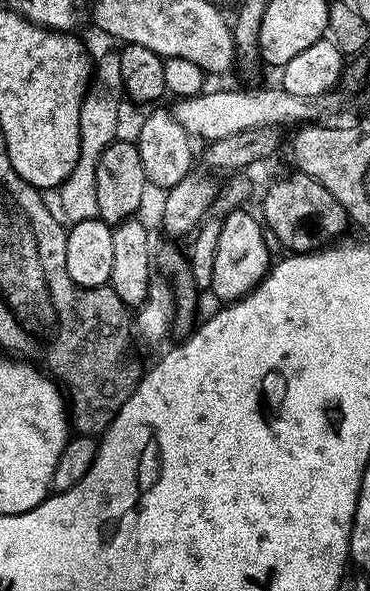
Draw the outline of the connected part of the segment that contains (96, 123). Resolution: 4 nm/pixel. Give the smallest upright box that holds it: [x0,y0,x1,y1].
[59,56,122,223]

